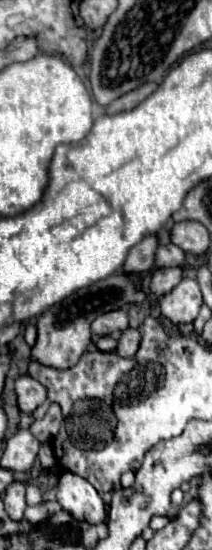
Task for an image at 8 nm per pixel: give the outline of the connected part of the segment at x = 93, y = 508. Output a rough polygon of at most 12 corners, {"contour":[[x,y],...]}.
{"contour":[[62,473],[58,503],[78,521],[104,523],[98,491],[76,473]]}

